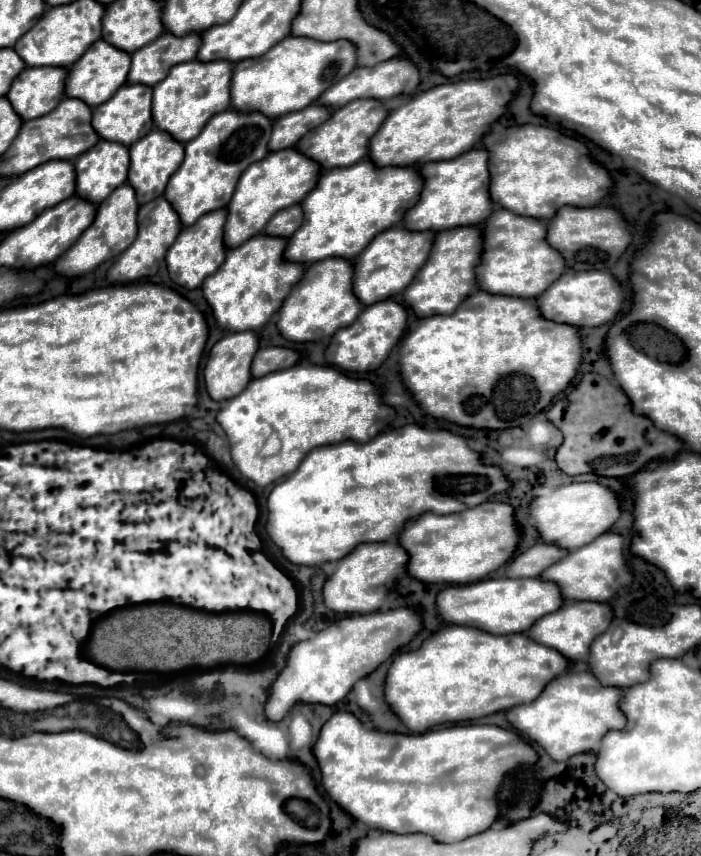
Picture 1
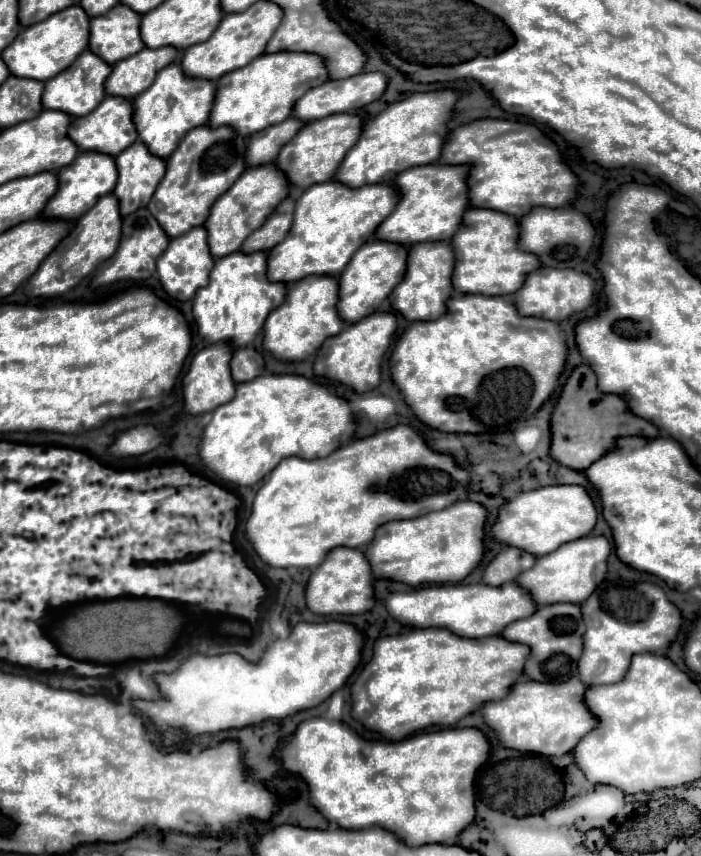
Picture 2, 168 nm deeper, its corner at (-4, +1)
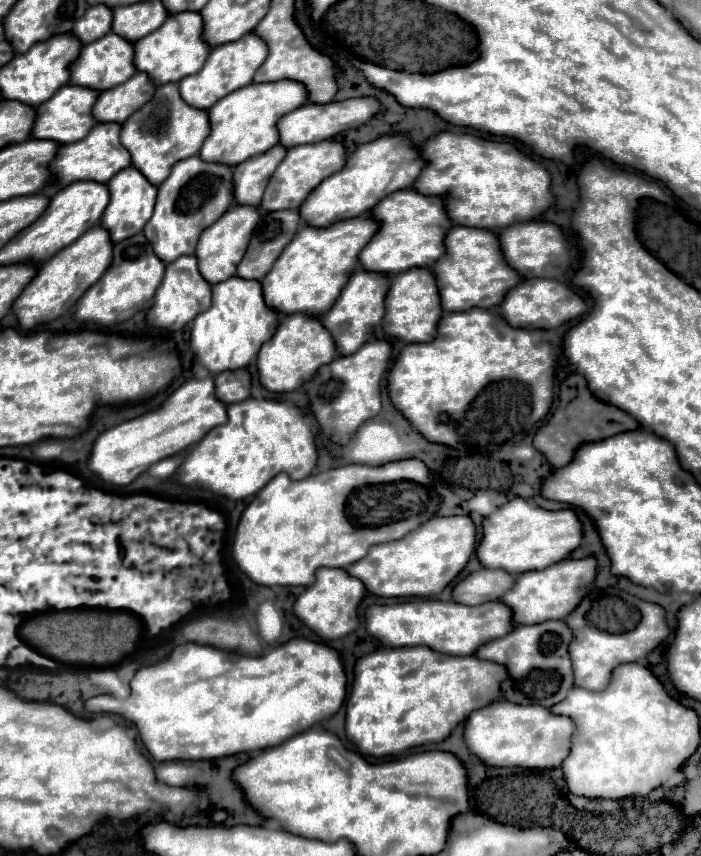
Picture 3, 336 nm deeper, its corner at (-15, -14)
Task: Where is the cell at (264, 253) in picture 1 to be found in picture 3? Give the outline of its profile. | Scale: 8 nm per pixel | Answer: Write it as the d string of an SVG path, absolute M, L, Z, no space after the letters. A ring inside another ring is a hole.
M233 276L215 284L211 290L211 308L193 320L191 350L211 374L245 368L255 360L263 342L267 342L271 338L271 332L275 332L279 326L279 312L271 312L271 308L263 304L259 280L243 280L239 276Z

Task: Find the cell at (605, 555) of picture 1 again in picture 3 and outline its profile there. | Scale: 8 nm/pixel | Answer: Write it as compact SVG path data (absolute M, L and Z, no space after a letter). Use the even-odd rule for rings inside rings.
M587 556L581 560L563 560L545 570L523 572L517 576L515 586L501 598L513 610L515 624L541 624L543 620L565 620L583 596L593 590L597 578L597 560Z

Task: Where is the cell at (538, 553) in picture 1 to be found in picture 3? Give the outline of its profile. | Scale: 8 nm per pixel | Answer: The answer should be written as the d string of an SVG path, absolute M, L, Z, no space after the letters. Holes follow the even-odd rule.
M481 568L453 588L453 600L469 606L501 600L505 592L511 590L511 584L515 584L515 576L509 572L499 572L499 568Z

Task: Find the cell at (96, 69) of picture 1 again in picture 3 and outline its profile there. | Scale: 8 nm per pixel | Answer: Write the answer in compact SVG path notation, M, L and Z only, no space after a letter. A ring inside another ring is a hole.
M75 84L63 86L57 94L53 94L37 108L37 120L31 136L41 140L55 140L59 144L71 144L75 140L81 140L95 124L95 118L91 116L91 104L95 104L95 96L99 96L99 90L91 92L91 88L75 88Z

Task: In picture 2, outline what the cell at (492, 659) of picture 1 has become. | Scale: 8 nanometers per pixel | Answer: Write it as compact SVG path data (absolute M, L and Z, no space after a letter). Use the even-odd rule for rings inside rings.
M410 629L394 637L380 637L374 641L372 659L362 667L356 681L350 685L352 717L366 729L378 731L390 741L404 739L430 725L450 727L464 715L478 709L484 701L500 701L500 697L508 693L508 685L522 675L524 657L528 657L528 649L524 649L524 645L512 645L500 635L462 639L448 633L448 629Z

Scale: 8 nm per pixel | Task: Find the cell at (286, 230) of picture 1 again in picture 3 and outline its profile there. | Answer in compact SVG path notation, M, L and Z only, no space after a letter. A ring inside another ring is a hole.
M299 210L269 212L263 218L263 224L259 222L249 250L237 266L237 276L247 280L261 280L263 276L267 276L271 264L275 264L275 260L279 258L279 252L283 252L283 248L293 240L299 222Z

